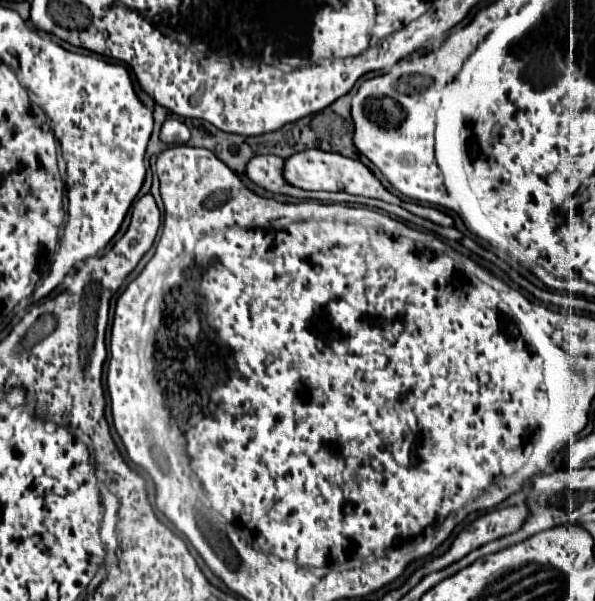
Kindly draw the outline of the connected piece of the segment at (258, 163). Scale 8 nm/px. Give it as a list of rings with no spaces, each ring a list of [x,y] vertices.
[[[255,156],[255,158],[251,158],[251,162],[247,164],[247,176],[249,176],[257,186],[261,186],[261,188],[265,188],[265,190],[269,190],[269,192],[275,192],[275,194],[287,194],[287,196],[293,196],[293,198],[299,198],[299,200],[349,202],[349,204],[363,204],[363,206],[371,206],[371,208],[381,208],[381,210],[385,210],[385,212],[389,212],[389,214],[395,214],[395,216],[399,216],[399,218],[403,218],[403,220],[407,220],[407,222],[413,222],[415,226],[421,226],[421,228],[425,228],[425,230],[429,230],[429,232],[433,232],[433,234],[437,234],[437,236],[443,236],[443,238],[449,238],[449,240],[461,240],[461,236],[463,236],[457,228],[445,228],[445,226],[433,224],[433,222],[429,222],[429,220],[425,220],[425,218],[419,218],[419,216],[415,216],[415,214],[407,212],[407,210],[401,208],[401,206],[387,204],[387,202],[383,202],[383,200],[373,200],[373,198],[365,198],[365,196],[353,196],[353,194],[345,194],[345,192],[305,192],[305,190],[293,188],[293,186],[287,184],[287,180],[283,178],[283,166],[285,166],[285,160],[279,158],[279,156]]]

